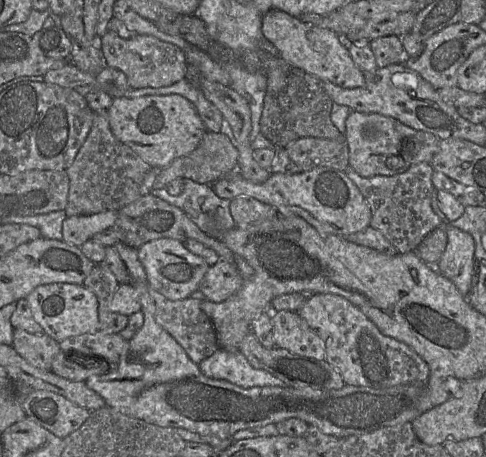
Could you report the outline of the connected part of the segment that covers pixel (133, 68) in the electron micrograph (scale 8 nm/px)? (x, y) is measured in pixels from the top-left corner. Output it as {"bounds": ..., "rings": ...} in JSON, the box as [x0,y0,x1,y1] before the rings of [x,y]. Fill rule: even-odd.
{"bounds":[97,30,188,89],"rings":[[[108,30],[97,40],[97,45],[102,51],[105,65],[121,70],[131,89],[166,87],[185,79],[188,67],[185,51],[155,36],[137,34],[124,39]]]}

